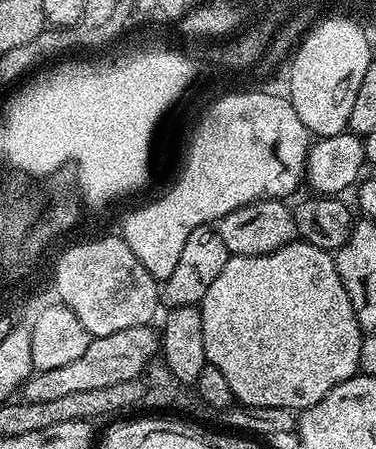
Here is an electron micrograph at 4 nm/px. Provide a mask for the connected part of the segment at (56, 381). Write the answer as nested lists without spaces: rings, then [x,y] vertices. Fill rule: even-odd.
[[[151,325],[138,328],[122,328],[122,332],[114,332],[111,336],[98,336],[70,364],[62,368],[36,370],[27,378],[22,387],[22,398],[25,402],[41,402],[42,400],[58,400],[62,396],[70,396],[74,392],[94,392],[97,388],[110,388],[110,384],[122,384],[126,380],[137,380],[140,373],[148,366],[152,357],[157,357],[160,350],[159,333]]]

